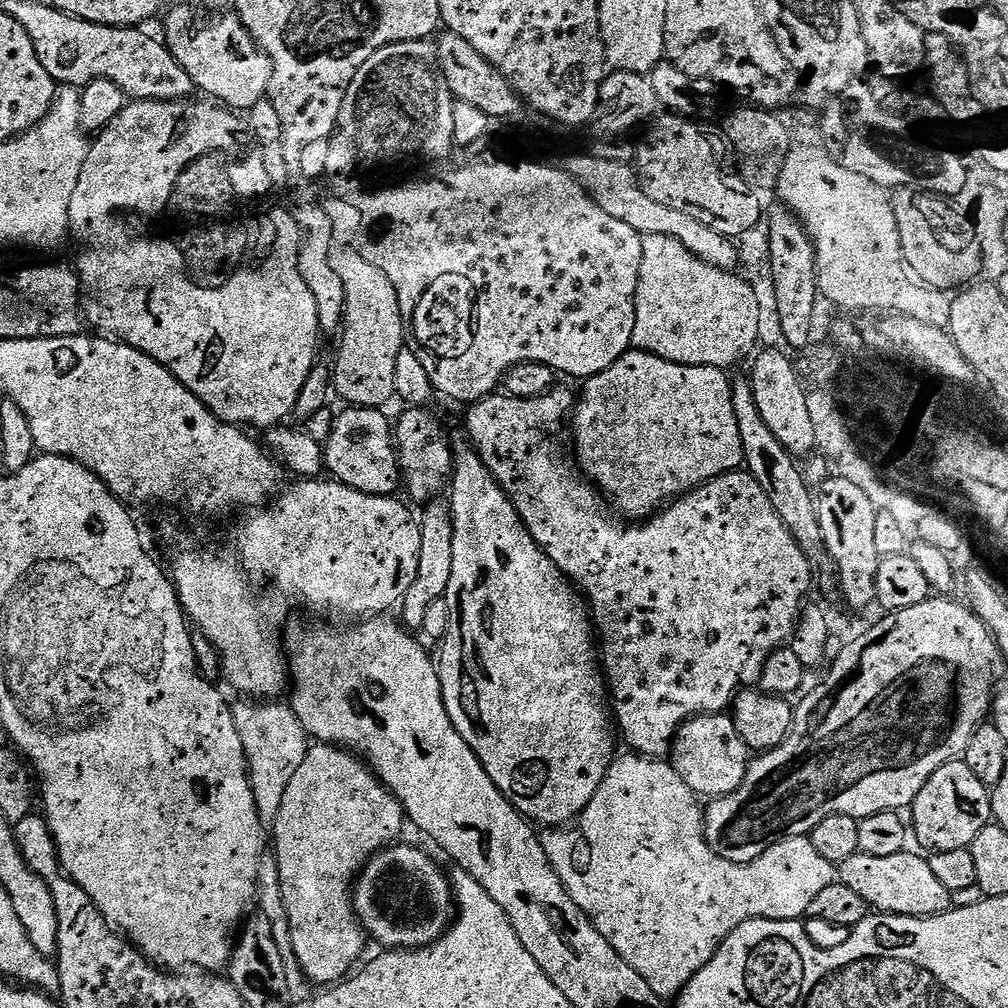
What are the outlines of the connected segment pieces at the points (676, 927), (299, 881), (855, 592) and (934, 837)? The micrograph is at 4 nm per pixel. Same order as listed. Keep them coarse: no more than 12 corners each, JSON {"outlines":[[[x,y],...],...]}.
{"outlines":[[[620,754],[543,833],[570,898],[676,998],[747,920],[838,872],[808,836],[750,864],[664,758]],[[316,742],[274,821],[301,970],[361,963],[356,878],[404,805],[359,756]],[[832,474],[819,481],[824,550],[852,608],[876,604],[877,509]],[[957,758],[922,786],[910,832],[929,853],[971,849],[989,785]]]}

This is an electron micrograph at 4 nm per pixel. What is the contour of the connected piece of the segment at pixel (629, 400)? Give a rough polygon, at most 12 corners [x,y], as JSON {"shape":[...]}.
{"shape":[[629,350],[574,408],[643,522],[744,464],[722,368]]}

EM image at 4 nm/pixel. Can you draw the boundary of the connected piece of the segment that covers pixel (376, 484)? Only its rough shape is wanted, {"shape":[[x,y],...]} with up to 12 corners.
{"shape":[[348,406],[323,445],[327,471],[362,494],[402,488],[394,428]]}

